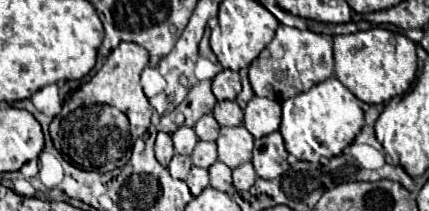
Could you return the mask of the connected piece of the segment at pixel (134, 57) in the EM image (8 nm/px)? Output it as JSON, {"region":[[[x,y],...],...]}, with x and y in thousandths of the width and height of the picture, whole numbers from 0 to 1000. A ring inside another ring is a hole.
{"region":[[[277,204],[259,242],[240,318],[217,355],[217,374],[161,450],[166,507],[207,507],[221,488],[249,488],[259,507],[277,507],[277,526],[296,545],[296,583],[305,583],[305,659],[331,649],[352,573],[352,498],[324,393],[324,355],[343,308],[347,308],[347,261],[333,223],[324,223],[319,204]]]}

